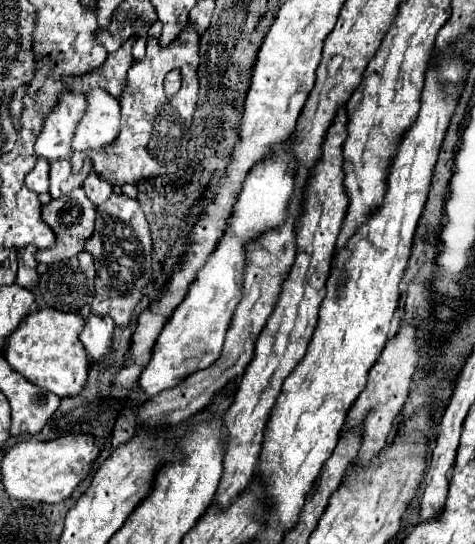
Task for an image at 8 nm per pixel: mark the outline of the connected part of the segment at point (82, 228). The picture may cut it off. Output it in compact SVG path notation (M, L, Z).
M81 188L73 190L71 194L59 198L59 200L51 200L49 204L41 206L41 214L43 214L45 224L49 224L53 228L53 232L57 236L57 244L55 244L55 248L49 248L49 250L37 250L37 254L35 254L37 262L53 264L53 262L69 260L69 258L77 256L85 248L85 242L93 236L93 230L95 230L95 206L89 202L89 198L85 196L85 192Z

